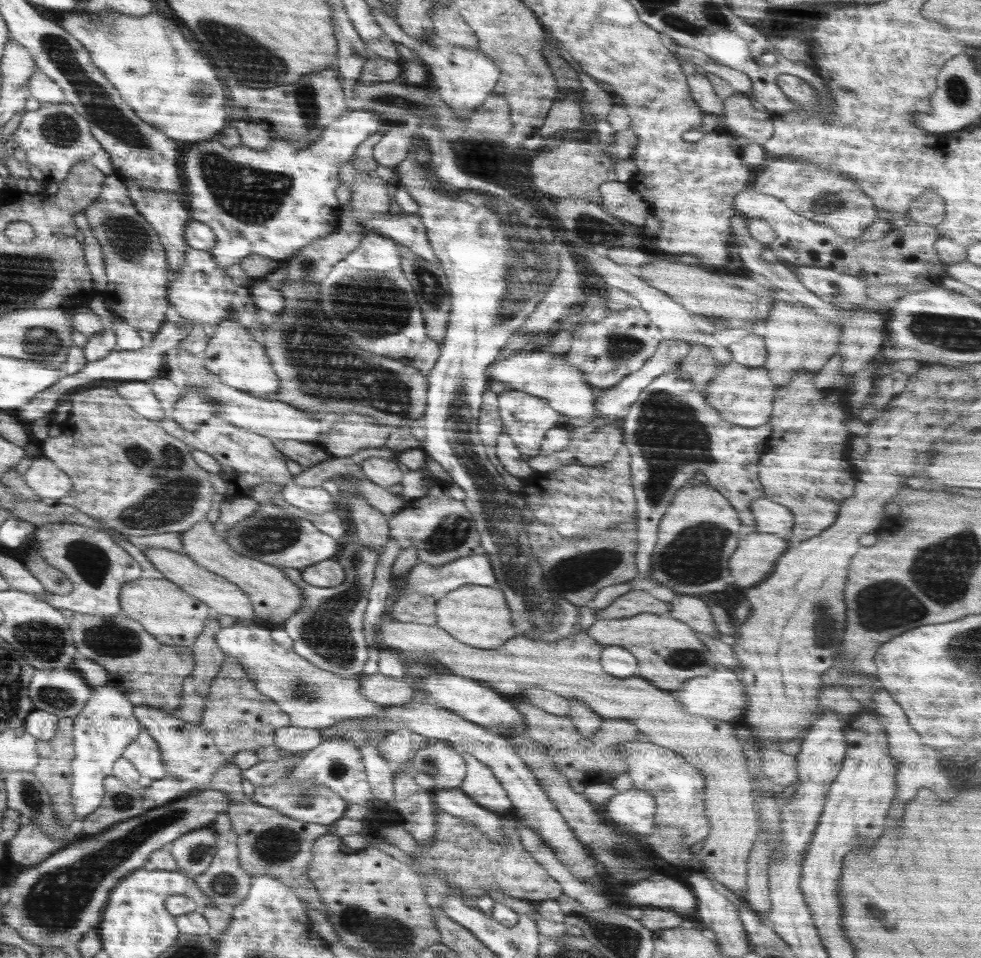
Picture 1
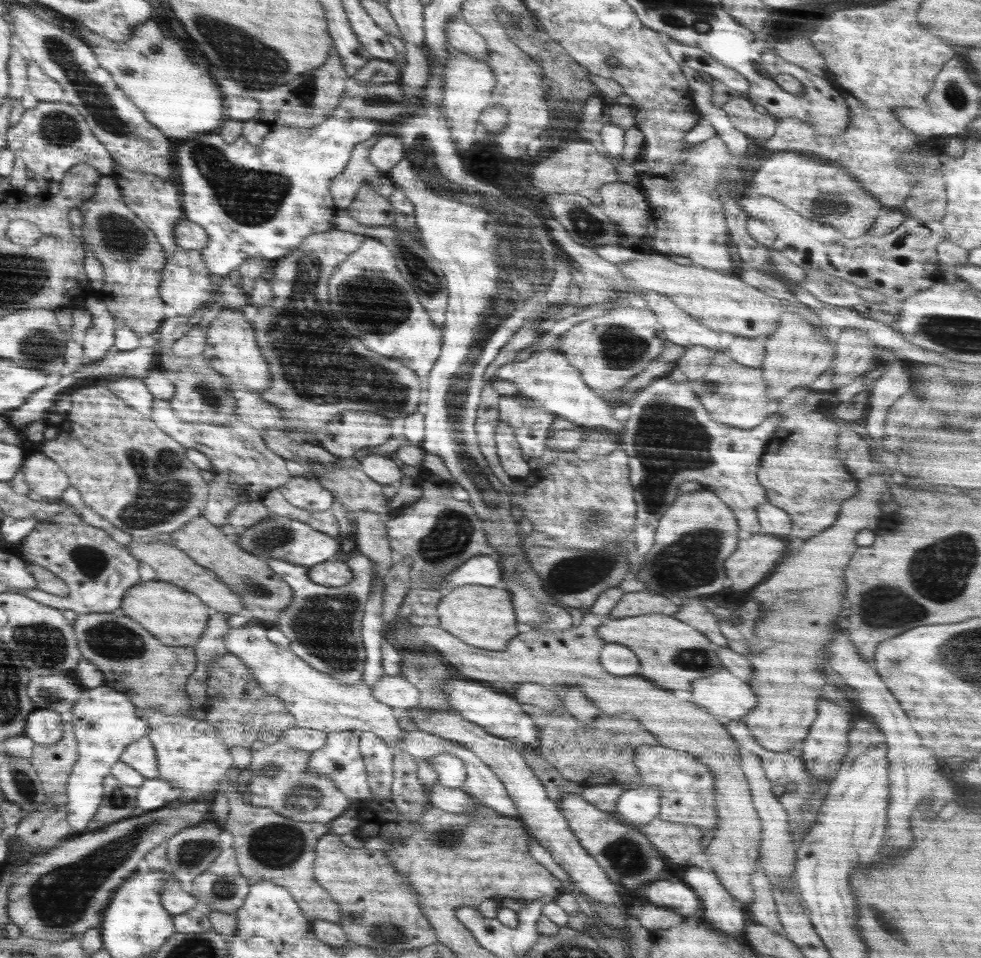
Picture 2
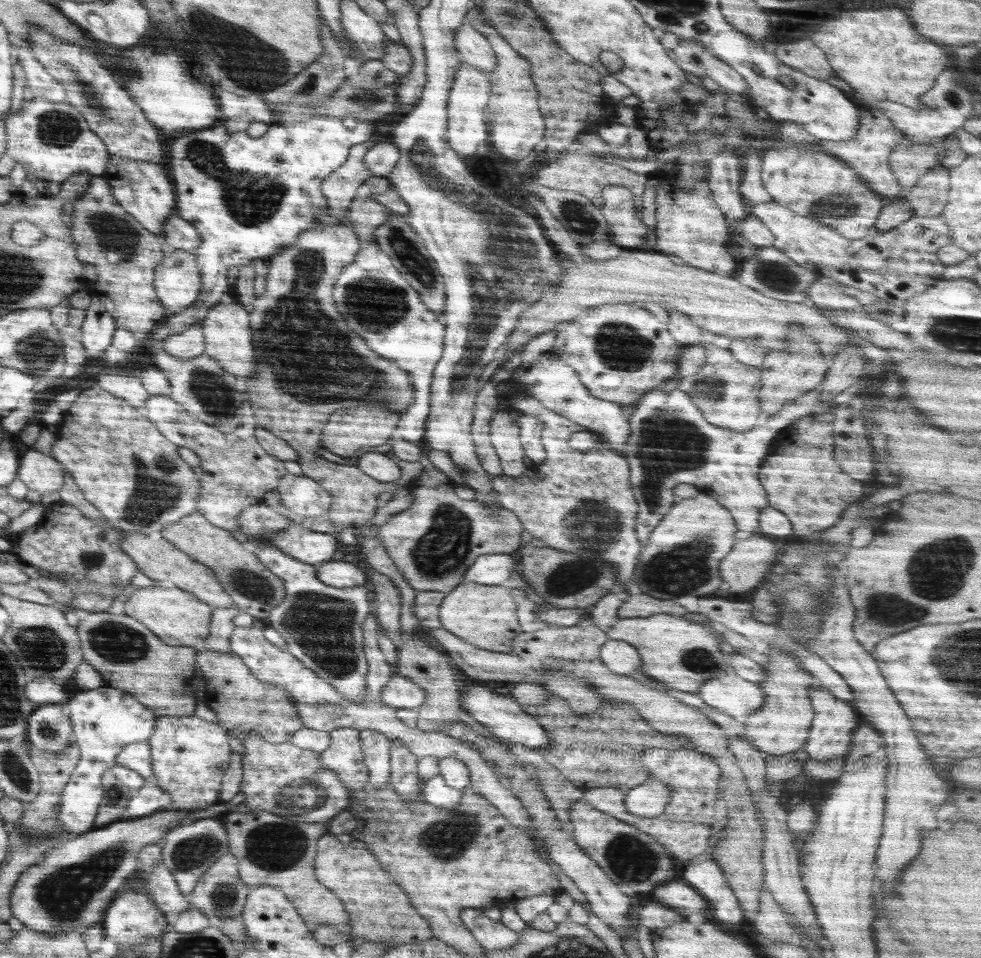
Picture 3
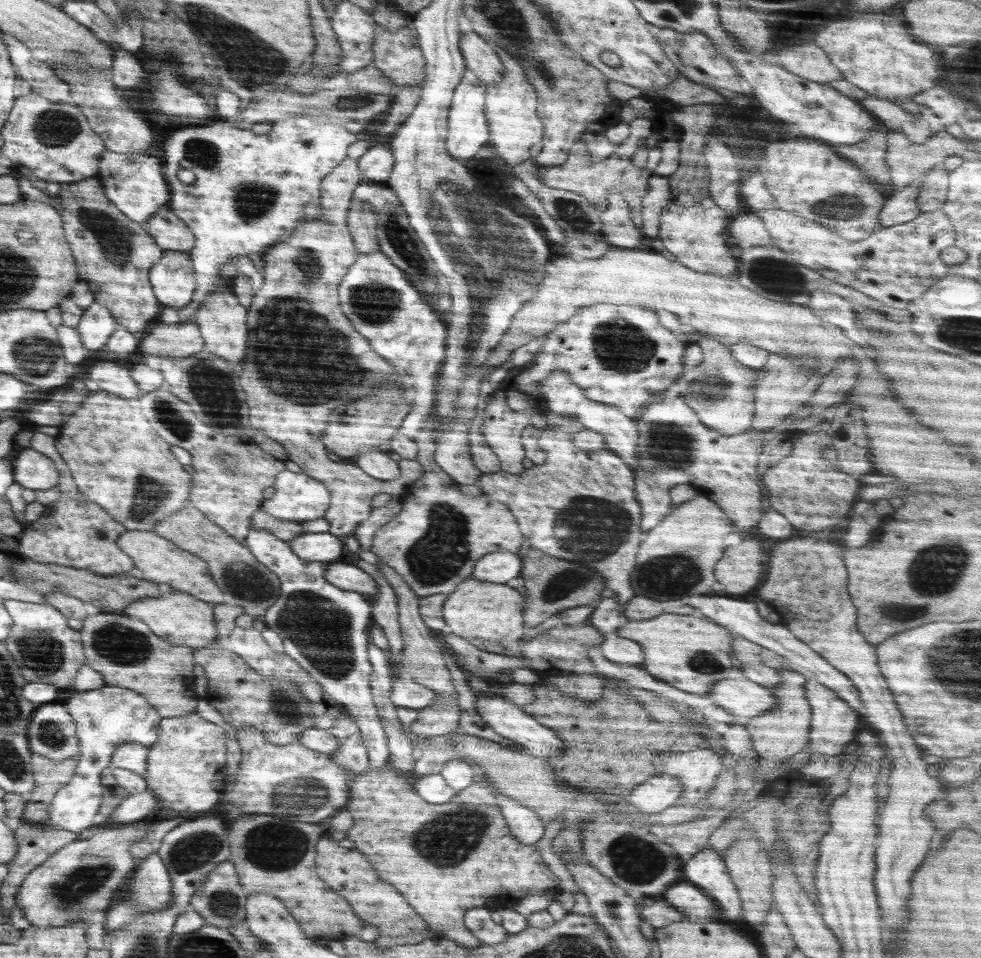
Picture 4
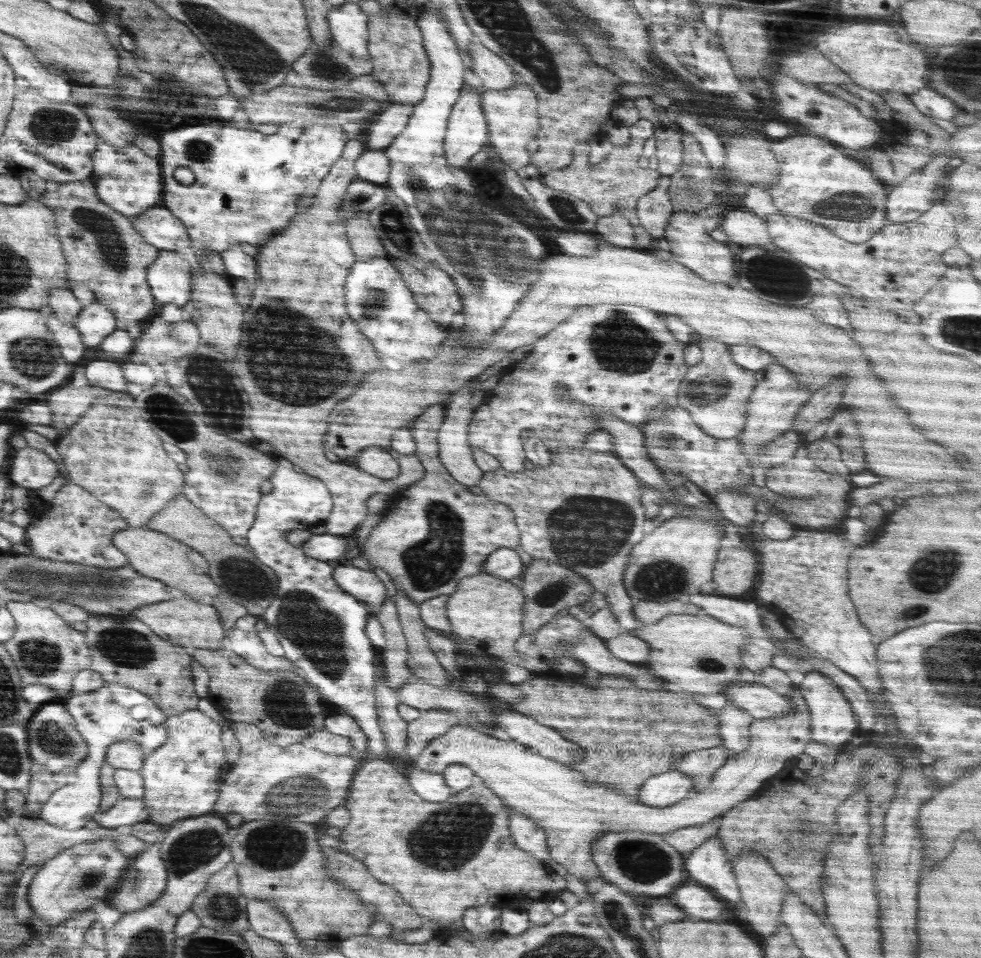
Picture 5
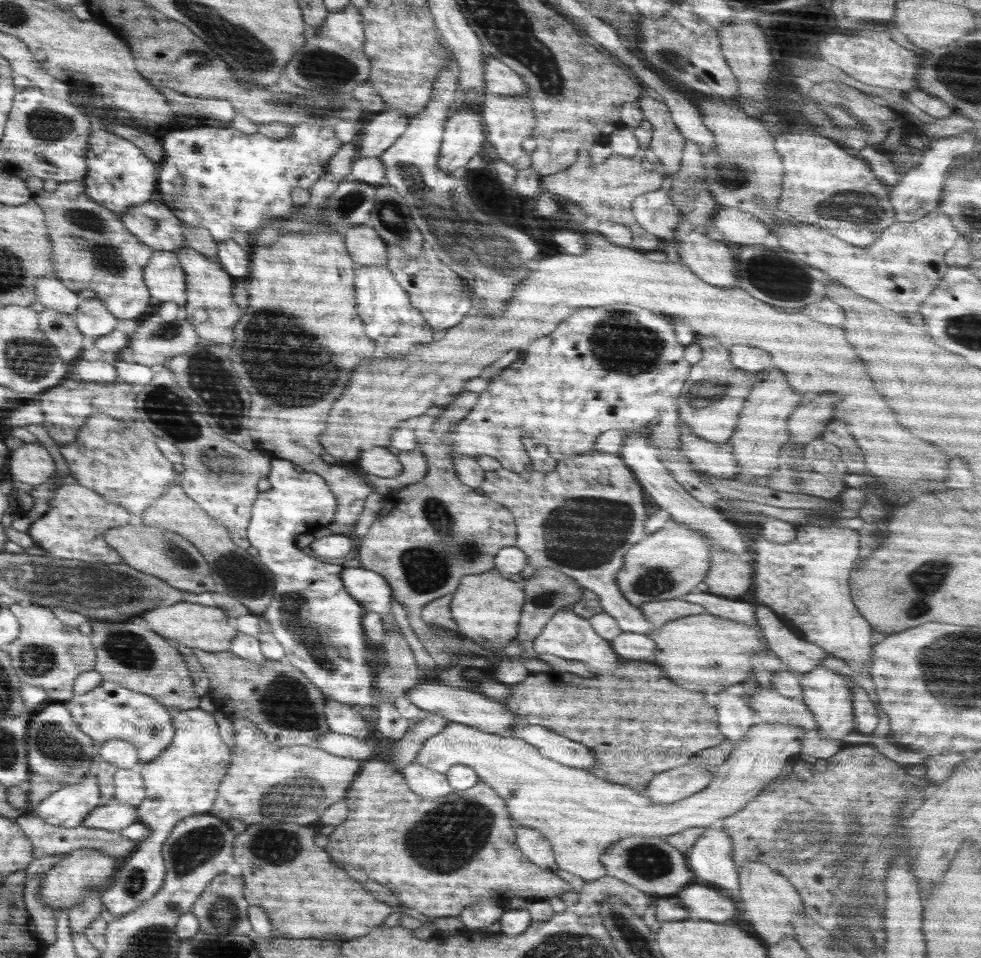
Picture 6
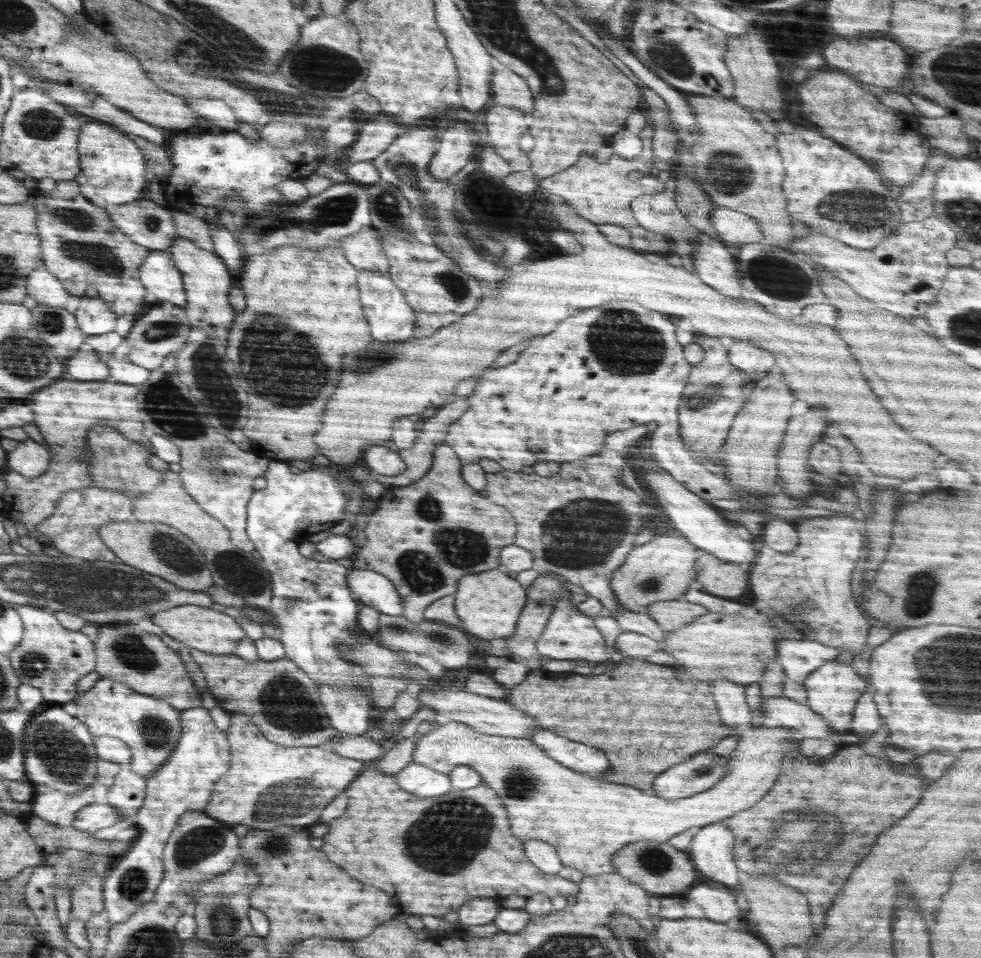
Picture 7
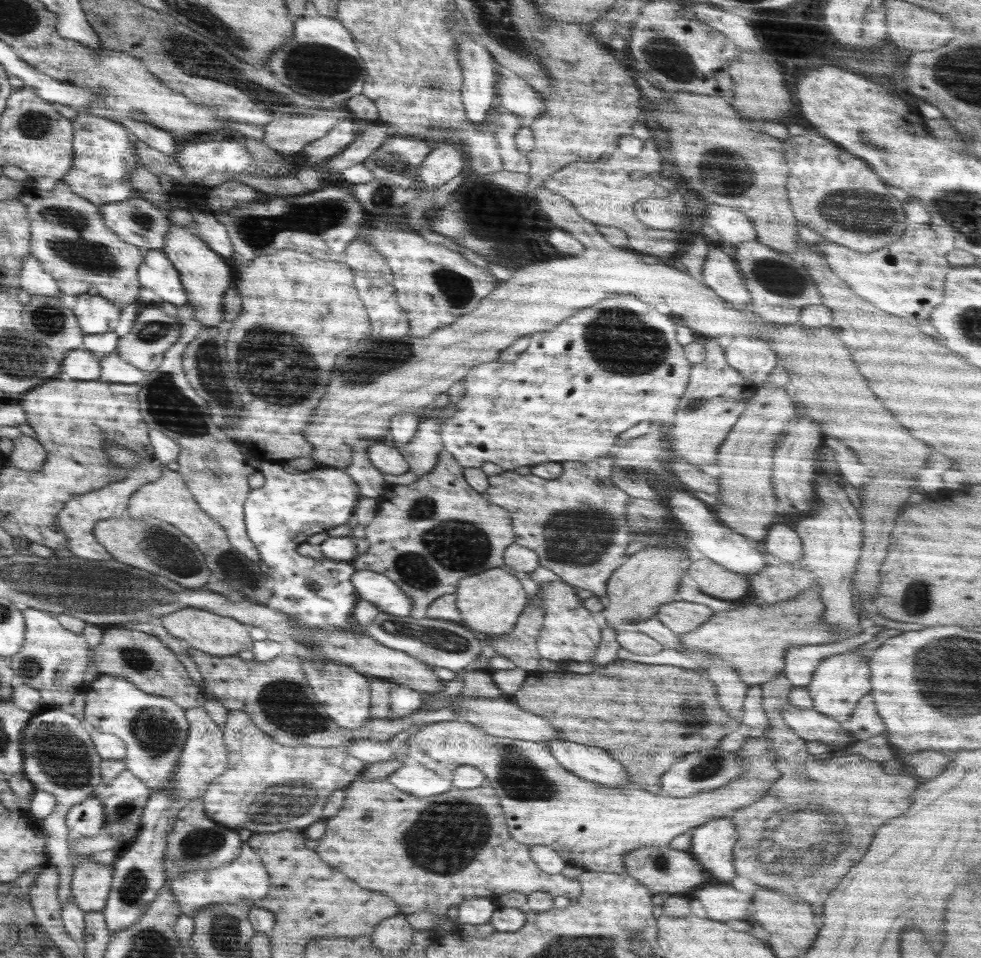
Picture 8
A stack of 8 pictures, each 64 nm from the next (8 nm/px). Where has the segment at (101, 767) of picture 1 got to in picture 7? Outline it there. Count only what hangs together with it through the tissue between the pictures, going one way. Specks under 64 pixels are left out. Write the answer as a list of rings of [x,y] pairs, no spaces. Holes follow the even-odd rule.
[[[100,677],[94,685],[94,696],[80,696],[76,702],[74,717],[88,727],[92,736],[116,737],[130,746],[132,762],[127,769],[142,777],[158,772],[178,746],[182,734],[180,711],[162,698],[138,692],[112,677]],[[88,786],[78,794],[65,794],[42,787],[31,802],[30,814],[60,828],[68,828],[78,809],[94,803],[94,788]]]

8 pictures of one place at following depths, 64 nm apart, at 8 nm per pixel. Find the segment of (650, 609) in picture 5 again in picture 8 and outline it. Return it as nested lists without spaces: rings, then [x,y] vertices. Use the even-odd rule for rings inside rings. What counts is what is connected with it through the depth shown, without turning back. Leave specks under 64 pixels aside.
[[[678,600],[660,606],[656,618],[668,626],[672,632],[682,634],[682,632],[692,632],[698,626],[702,626],[706,620],[710,620],[714,612],[702,604],[692,604],[692,602],[678,602]]]

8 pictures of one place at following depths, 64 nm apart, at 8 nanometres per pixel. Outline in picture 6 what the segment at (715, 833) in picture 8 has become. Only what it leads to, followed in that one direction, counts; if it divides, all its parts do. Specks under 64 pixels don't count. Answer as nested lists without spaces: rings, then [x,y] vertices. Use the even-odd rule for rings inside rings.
[[[706,830],[686,856],[696,882],[714,884],[720,890],[726,888],[739,901],[739,873],[733,860],[733,842],[724,830]]]

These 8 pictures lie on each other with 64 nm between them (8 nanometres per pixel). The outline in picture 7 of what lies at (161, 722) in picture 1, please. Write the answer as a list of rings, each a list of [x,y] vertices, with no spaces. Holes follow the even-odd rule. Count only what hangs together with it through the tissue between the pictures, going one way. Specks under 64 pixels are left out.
[[[196,707],[180,711],[180,721],[182,734],[178,746],[158,772],[145,776],[146,798],[136,814],[140,835],[131,842],[127,853],[115,859],[108,869],[104,910],[111,925],[130,919],[138,908],[154,899],[158,886],[163,882],[163,851],[169,835],[180,816],[204,810],[214,782],[229,768],[227,735],[214,724],[208,709]]]

